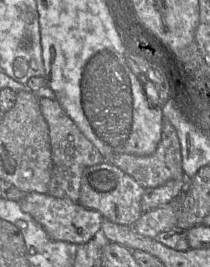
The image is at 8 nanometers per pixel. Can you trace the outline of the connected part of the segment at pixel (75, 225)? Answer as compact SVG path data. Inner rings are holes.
M29 192L19 201L21 209L30 214L47 232L50 238L80 245L90 241L101 229L103 216L95 210L70 199L58 198L49 193Z

